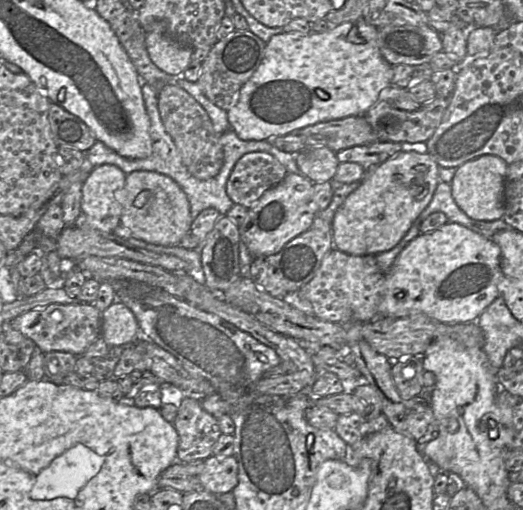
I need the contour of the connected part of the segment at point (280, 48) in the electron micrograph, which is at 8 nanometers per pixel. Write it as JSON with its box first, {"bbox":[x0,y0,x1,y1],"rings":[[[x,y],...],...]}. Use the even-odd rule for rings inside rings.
{"bbox":[227,18,392,141],"rings":[[[363,18],[336,25],[332,30],[326,32],[289,32],[274,35],[266,42],[260,65],[242,86],[237,104],[227,111],[230,129],[242,140],[268,141],[319,122],[340,120],[349,116],[364,116],[377,102],[380,92],[390,86],[391,69],[392,66],[383,58],[378,47],[378,28],[370,25]]]}

